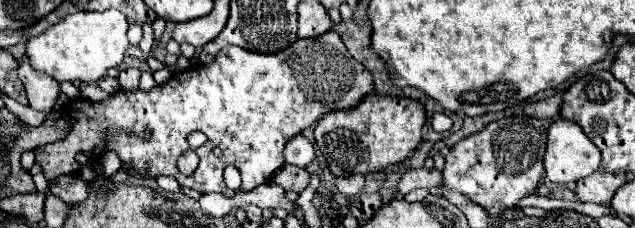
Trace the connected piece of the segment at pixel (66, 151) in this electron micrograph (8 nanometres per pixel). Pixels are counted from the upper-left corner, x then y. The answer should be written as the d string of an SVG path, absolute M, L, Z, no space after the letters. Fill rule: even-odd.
M334 30L324 32L320 38L300 38L290 48L276 52L276 54L258 54L250 50L242 50L238 46L224 46L212 64L208 66L192 66L188 70L180 70L172 74L172 78L152 88L152 92L142 90L118 90L110 100L90 102L84 98L76 98L66 106L66 114L72 122L66 140L46 144L36 148L36 160L44 168L46 180L54 180L60 174L78 174L80 166L76 162L78 152L92 152L102 154L106 150L116 150L124 164L132 164L134 172L140 176L174 176L178 184L188 186L196 192L218 192L224 196L234 196L236 192L248 192L264 182L284 166L284 146L294 134L304 132L312 124L316 124L324 114L334 110L354 108L364 96L374 92L372 74L350 56L344 42ZM200 130L208 136L208 142L198 148L200 166L192 176L182 176L176 168L176 160L182 152L190 150L188 134ZM146 132L152 136L148 138ZM214 148L220 148L220 156L214 154ZM228 164L234 164L242 174L242 184L238 190L230 190L224 184L222 172Z

